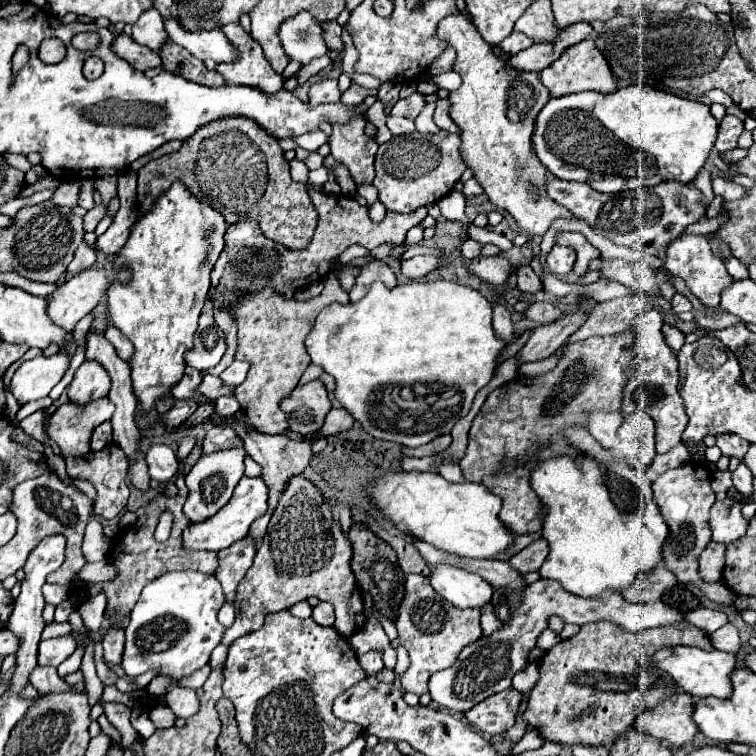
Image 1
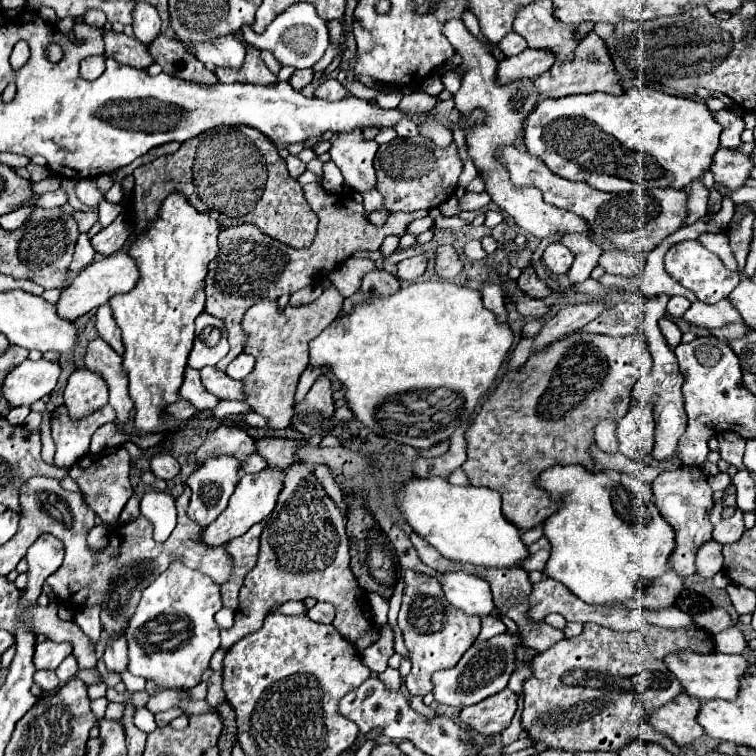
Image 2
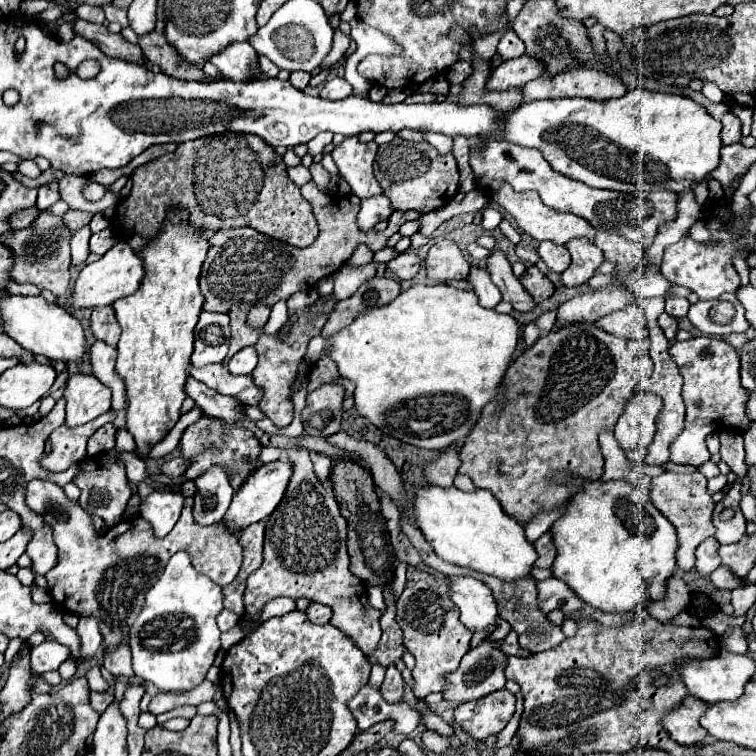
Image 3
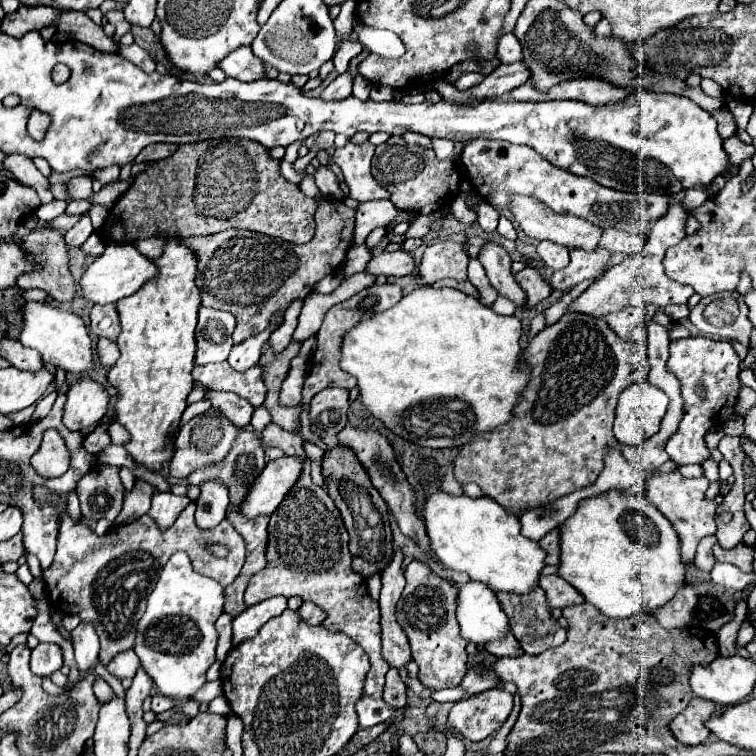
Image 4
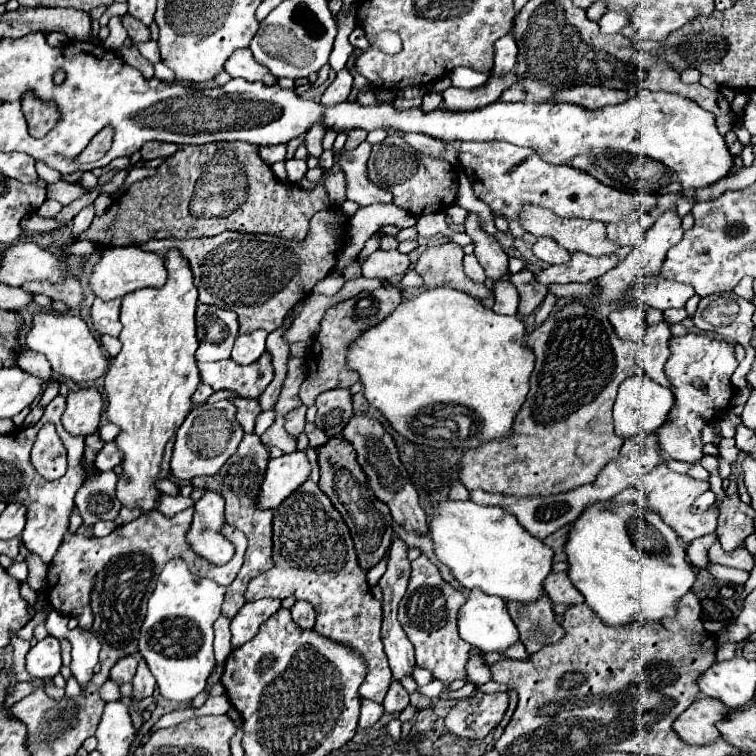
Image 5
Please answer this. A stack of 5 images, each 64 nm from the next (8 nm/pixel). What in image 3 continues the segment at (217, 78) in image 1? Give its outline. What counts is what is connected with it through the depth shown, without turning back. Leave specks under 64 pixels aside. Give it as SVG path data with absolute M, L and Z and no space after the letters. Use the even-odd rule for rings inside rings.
M152 32L146 34L144 38L138 40L140 48L144 50L146 58L152 64L158 64L162 68L164 74L178 78L178 80L198 80L198 82L206 82L208 76L204 74L204 70L192 62L186 62L176 48L166 40L164 34Z

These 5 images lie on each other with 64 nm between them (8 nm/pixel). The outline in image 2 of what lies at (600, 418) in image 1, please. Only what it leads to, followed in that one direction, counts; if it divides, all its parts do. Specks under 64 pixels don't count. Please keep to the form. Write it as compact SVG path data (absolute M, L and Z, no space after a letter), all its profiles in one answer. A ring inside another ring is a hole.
M600 420L594 426L594 442L600 450L616 452L618 440L616 440L616 420Z

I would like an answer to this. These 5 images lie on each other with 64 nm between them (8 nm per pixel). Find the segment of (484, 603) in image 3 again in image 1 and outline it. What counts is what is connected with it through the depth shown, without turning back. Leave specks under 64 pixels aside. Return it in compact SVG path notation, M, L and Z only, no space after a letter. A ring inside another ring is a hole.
M436 564L430 570L432 588L458 608L482 608L492 598L492 586L478 574L452 564Z

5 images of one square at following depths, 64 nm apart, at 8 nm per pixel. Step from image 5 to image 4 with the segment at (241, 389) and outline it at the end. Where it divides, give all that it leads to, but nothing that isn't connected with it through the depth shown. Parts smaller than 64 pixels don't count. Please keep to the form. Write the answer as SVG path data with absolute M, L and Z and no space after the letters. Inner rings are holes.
M228 362L208 364L208 366L194 366L192 378L210 390L234 392L240 398L246 398L254 408L262 406L264 402L264 382L260 382L260 366L254 366L246 372L236 372Z

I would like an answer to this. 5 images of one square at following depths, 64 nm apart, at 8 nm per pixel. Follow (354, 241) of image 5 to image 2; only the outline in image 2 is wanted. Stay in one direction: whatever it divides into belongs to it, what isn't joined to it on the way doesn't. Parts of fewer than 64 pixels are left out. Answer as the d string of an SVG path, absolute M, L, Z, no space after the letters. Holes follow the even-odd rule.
M368 190L368 192L364 192L362 196L364 196L364 208L366 208L366 214L370 214L372 210L384 206L384 204L382 204L382 196L380 196L378 190Z

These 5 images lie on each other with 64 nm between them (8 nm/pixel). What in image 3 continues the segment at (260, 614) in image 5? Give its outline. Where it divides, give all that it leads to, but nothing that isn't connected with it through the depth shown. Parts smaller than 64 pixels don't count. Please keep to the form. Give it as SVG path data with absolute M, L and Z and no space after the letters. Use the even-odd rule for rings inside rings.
M276 598L276 600L272 600L264 606L264 612L262 612L260 620L264 622L272 616L282 616L282 614L288 614L292 610L296 610L296 602L292 598Z

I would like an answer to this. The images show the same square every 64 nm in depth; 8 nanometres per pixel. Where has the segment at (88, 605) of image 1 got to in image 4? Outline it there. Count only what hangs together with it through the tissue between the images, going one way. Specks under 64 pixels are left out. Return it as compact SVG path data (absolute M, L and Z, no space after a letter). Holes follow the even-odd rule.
M80 622L76 630L72 630L72 646L74 646L78 670L80 672L92 670L100 650L100 640L92 622Z

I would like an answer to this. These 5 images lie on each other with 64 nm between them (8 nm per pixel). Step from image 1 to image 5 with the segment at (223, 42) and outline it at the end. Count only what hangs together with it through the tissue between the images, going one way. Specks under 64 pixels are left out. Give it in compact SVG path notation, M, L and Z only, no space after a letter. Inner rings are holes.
M248 48L236 50L236 52L228 58L228 62L224 64L224 70L226 70L232 78L244 78L244 80L248 80L248 82L256 82L256 80L268 82L268 84L276 82L276 78L268 72L268 68L262 66L262 64L258 64L258 62L252 58L252 52L250 52Z

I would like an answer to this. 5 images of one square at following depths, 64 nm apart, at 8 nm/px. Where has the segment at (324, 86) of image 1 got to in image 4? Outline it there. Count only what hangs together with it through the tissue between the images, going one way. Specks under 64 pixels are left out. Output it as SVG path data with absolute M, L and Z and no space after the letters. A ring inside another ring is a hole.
M348 72L340 74L338 78L334 78L320 94L322 100L344 100L352 94L352 78Z

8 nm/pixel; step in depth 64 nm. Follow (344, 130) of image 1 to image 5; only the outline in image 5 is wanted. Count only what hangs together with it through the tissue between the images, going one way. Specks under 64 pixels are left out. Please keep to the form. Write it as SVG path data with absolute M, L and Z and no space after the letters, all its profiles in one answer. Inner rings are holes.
M362 142L354 150L342 150L340 154L340 168L346 174L346 192L348 200L358 202L360 206L376 204L376 202L392 202L392 194L378 188L368 178L366 162L370 158L372 146L368 142Z

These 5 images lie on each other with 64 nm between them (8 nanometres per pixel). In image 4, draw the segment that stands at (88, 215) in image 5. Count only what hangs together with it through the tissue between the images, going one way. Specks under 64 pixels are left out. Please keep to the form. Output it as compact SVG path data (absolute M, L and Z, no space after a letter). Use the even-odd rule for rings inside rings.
M84 214L82 220L70 232L66 232L66 244L72 246L72 248L80 248L92 232L94 232L94 228L90 224L90 216Z

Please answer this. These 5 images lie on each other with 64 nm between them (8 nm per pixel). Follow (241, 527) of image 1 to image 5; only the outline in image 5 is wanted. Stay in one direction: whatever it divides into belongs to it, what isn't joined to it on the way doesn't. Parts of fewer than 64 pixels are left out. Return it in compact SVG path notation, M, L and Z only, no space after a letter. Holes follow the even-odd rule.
M304 452L284 454L268 462L264 482L260 484L260 492L256 498L256 506L262 510L274 510L280 506L300 482L310 478L310 462Z

